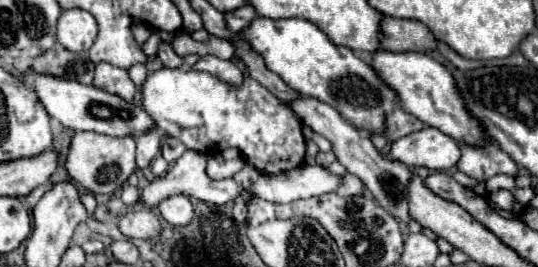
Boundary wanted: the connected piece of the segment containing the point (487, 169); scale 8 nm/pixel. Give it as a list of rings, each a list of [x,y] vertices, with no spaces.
[[[484,143],[482,147],[460,145],[460,149],[462,149],[462,157],[456,167],[478,181],[486,181],[498,173],[506,173],[514,177],[518,171],[518,165],[510,159],[510,155],[504,153],[494,143]]]

